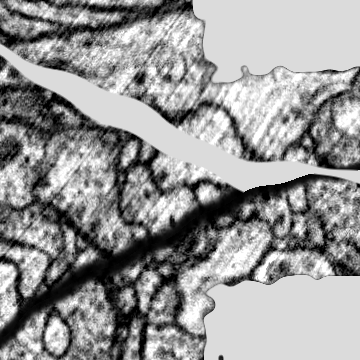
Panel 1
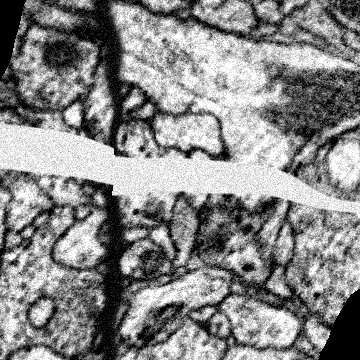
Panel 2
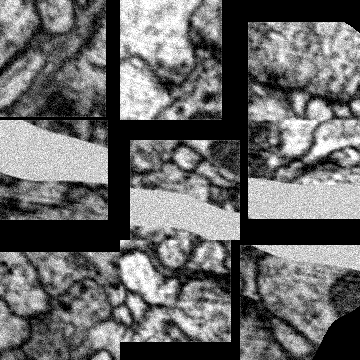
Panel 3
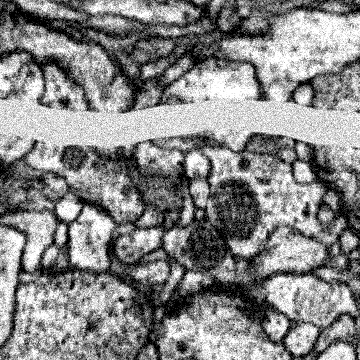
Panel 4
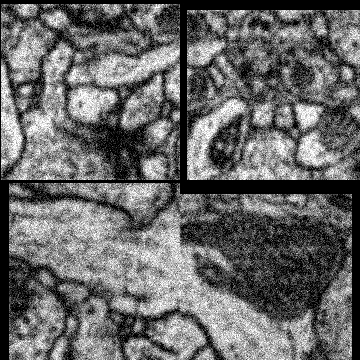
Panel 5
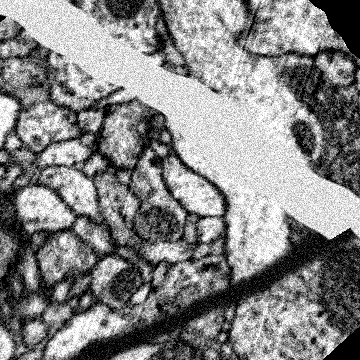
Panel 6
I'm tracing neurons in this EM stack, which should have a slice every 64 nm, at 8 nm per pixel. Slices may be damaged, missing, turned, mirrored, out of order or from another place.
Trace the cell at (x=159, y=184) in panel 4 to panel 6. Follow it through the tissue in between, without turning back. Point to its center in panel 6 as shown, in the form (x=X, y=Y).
(x=160, y=219)

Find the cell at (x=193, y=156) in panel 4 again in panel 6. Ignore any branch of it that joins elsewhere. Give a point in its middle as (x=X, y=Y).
(x=211, y=229)

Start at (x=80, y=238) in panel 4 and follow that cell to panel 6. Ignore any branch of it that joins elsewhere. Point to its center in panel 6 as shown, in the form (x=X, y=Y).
(x=35, y=207)

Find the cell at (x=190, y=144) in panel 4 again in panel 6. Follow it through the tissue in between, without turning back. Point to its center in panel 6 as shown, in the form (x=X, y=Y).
(x=192, y=190)

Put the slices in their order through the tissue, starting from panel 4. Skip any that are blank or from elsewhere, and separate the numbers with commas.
4, 3, 1, 2, 5, 6

